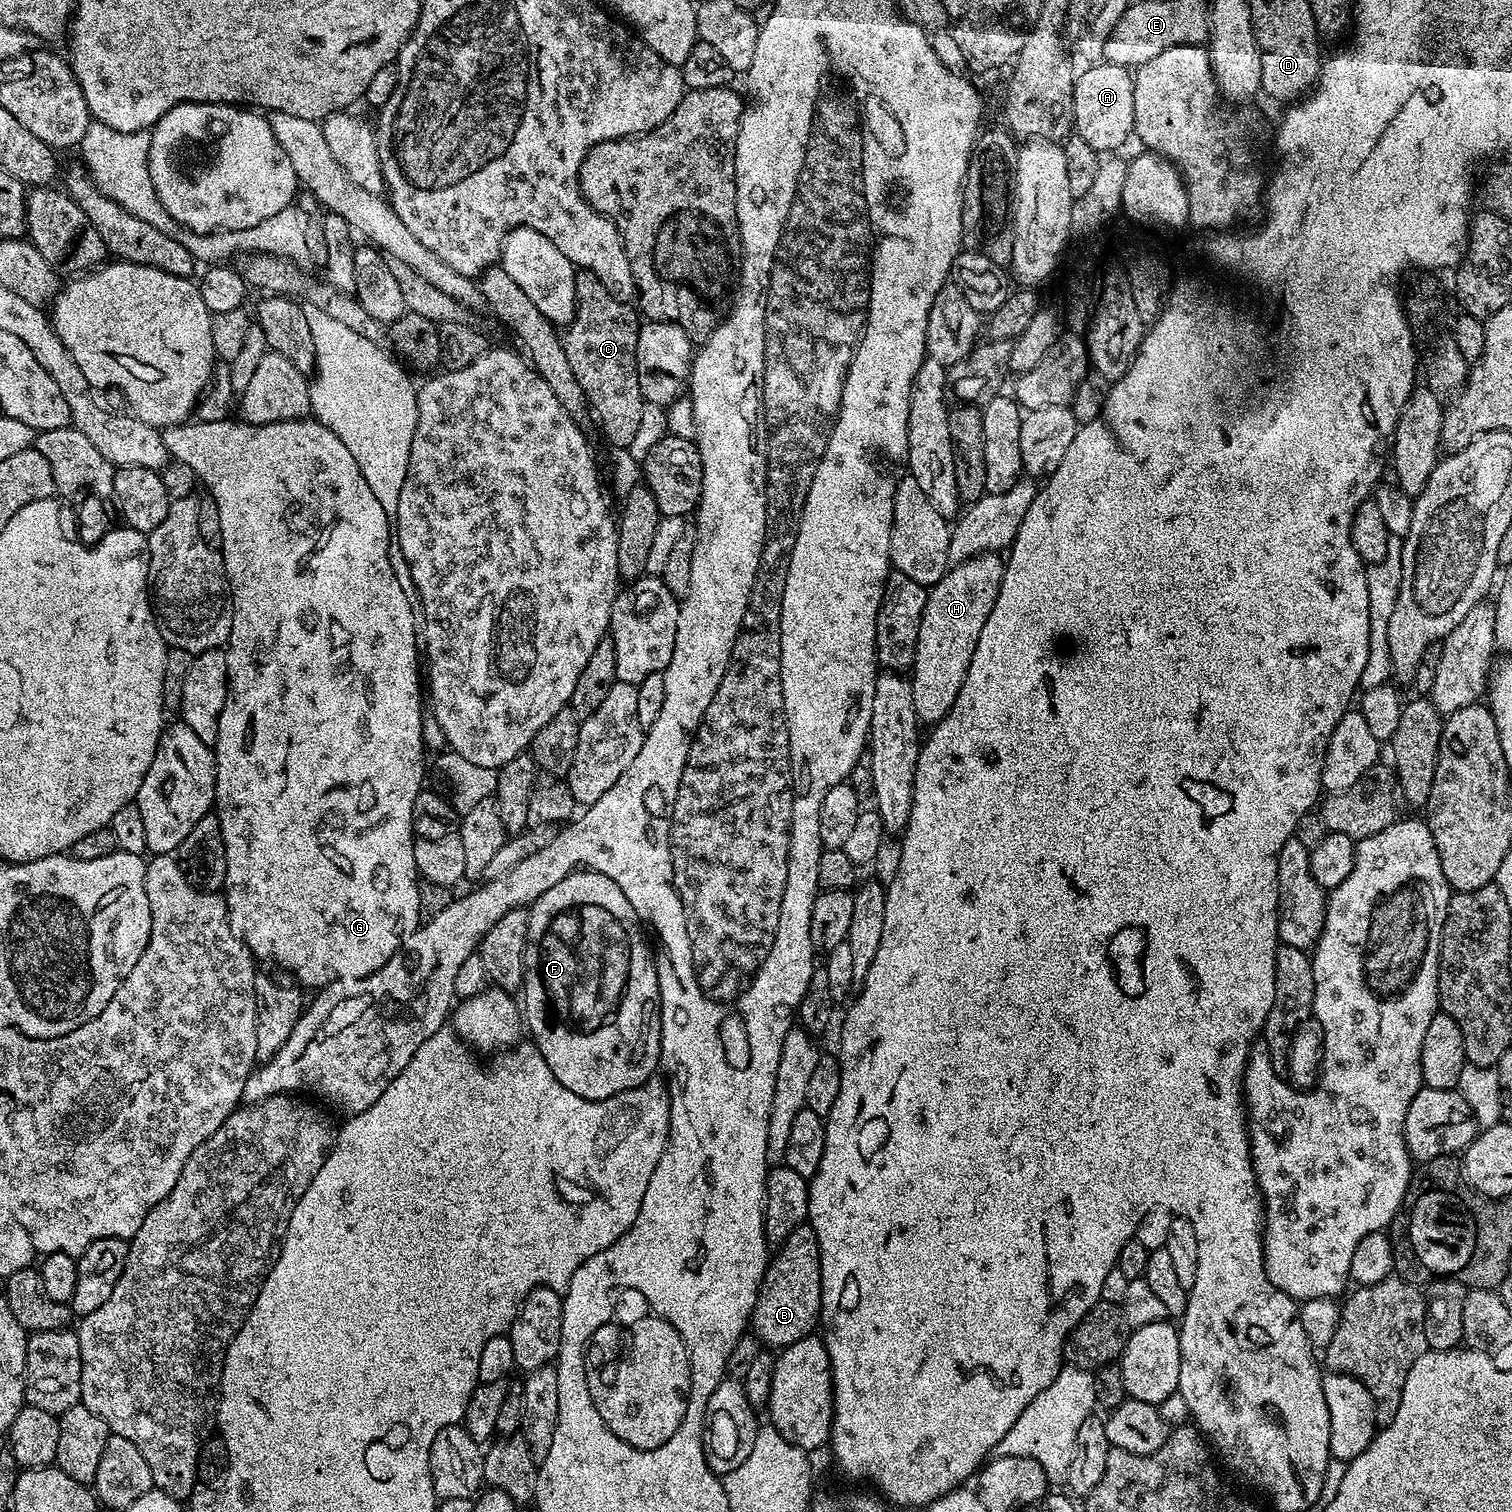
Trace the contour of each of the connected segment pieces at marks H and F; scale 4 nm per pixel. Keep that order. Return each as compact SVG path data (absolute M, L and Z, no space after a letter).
M995 551L981 552L979 555L970 557L969 560L961 560L959 562L953 563L949 567L948 573L945 574L938 583L932 585L929 594L928 601L924 607L924 613L922 614L922 622L918 626L918 642L916 643L916 657L912 663L910 669L910 683L912 687L912 702L913 710L916 712L917 721L923 722L924 720L928 723L928 726L935 725L936 721L943 718L946 713L954 706L954 702L958 698L960 693L960 688L964 685L964 679L968 673L968 667L970 662L974 658L974 650L978 646L978 634L982 634L982 626L986 626L986 618L990 618L990 610L994 610L994 602L998 598L998 590L1000 589L1000 583L1004 577L1004 565L1005 561L1003 559L999 560L997 553Z
M573 870L569 872L558 886L550 886L550 890L537 898L528 913L528 945L524 951L524 987L522 997L522 1016L526 1021L526 1028L532 1031L531 1043L546 1058L546 1066L554 1070L554 1078L566 1086L566 1090L574 1090L587 1100L605 1100L614 1094L636 1088L645 1084L657 1071L660 1064L660 980L656 976L656 960L648 953L648 944L640 933L642 927L636 911L630 906L626 894L606 874L591 870Z

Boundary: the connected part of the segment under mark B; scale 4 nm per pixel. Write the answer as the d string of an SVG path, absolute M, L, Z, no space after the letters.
M812 1227L794 1229L777 1252L764 1270L760 1293L750 1313L750 1332L752 1328L768 1350L788 1348L809 1335L817 1327L820 1314L820 1251Z

